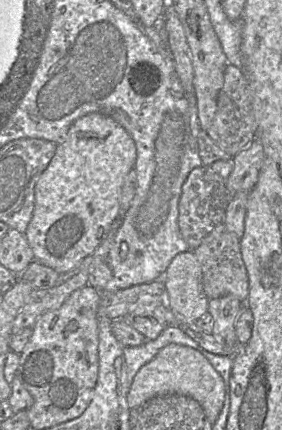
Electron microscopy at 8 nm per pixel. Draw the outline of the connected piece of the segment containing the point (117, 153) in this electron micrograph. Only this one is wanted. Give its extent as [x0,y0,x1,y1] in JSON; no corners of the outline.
[25,113,136,274]

